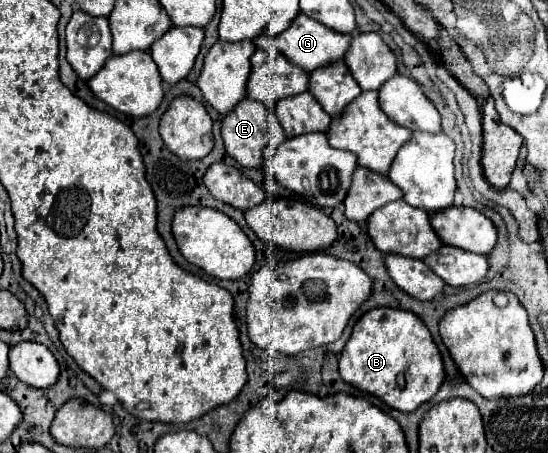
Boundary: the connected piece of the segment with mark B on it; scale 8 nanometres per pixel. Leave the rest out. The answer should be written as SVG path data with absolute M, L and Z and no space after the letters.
M373 308L353 326L353 334L339 354L339 374L359 390L381 398L399 412L413 412L443 384L441 354L419 316L397 308Z

